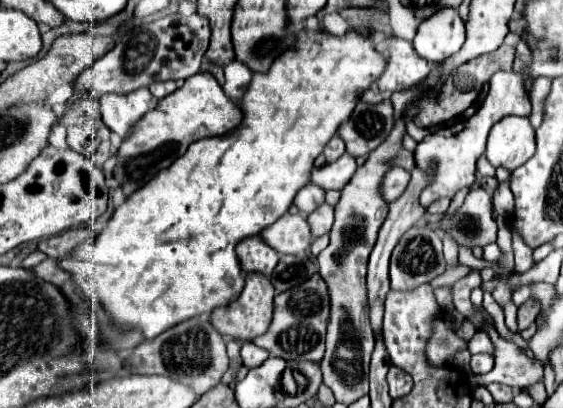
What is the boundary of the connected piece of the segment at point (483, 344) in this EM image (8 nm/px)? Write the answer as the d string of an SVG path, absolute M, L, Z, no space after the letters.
M477 331L477 333L475 333L475 337L469 341L469 351L471 351L471 353L483 353L483 351L487 351L487 353L491 353L491 355L493 355L491 339L489 339L485 333Z

